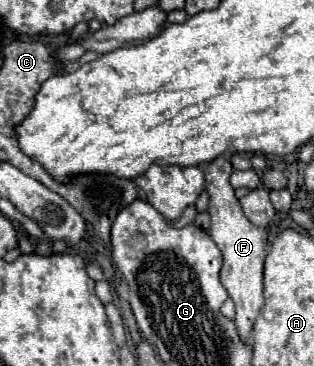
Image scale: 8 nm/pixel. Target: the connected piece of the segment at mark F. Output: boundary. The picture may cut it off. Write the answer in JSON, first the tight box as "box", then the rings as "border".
{"box":[204,156,268,342],"border":[[[218,156],[216,160],[204,164],[204,174],[206,174],[206,190],[210,194],[208,212],[212,216],[208,234],[222,252],[224,262],[222,262],[222,270],[220,270],[220,282],[236,306],[234,324],[238,328],[240,340],[246,342],[250,338],[254,320],[260,314],[260,308],[264,304],[262,270],[264,270],[268,232],[262,228],[254,228],[254,224],[250,224],[250,220],[246,220],[246,216],[242,216],[242,208],[238,208],[234,188],[230,186],[232,164],[224,156]]]}

